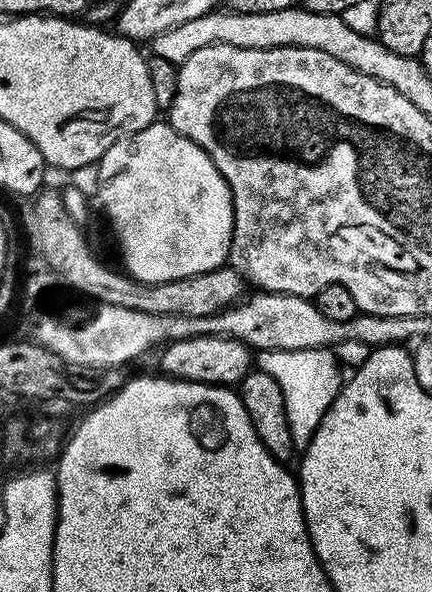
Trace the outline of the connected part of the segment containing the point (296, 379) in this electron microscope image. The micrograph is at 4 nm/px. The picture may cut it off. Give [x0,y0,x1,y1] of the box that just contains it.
[255,348,342,450]

